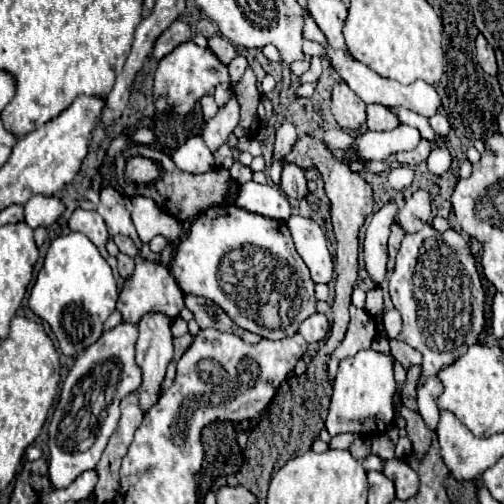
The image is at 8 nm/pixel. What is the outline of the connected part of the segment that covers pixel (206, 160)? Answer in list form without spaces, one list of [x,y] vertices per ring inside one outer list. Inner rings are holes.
[[[193,136],[183,146],[179,146],[179,150],[173,154],[173,162],[179,166],[179,170],[189,174],[205,174],[215,168],[213,154],[201,136]]]

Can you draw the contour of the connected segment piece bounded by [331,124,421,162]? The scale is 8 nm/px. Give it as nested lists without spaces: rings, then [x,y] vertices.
[[[399,124],[395,130],[389,132],[371,132],[365,130],[359,136],[355,136],[353,146],[345,150],[333,150],[335,158],[339,162],[351,162],[351,160],[387,160],[397,152],[413,150],[421,140],[421,134],[417,128]]]

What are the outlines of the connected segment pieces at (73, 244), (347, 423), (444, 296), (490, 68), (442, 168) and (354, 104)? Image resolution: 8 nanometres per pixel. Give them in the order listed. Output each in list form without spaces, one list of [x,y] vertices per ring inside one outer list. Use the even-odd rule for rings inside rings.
[[[71,232],[51,242],[43,268],[37,274],[29,296],[29,308],[51,326],[65,356],[79,356],[95,344],[103,332],[103,322],[115,310],[119,292],[109,264],[101,258],[97,246],[83,234]]]
[[[359,350],[355,356],[345,358],[339,364],[337,376],[333,380],[333,396],[331,396],[331,404],[329,404],[329,412],[327,412],[327,420],[325,420],[325,428],[331,436],[339,436],[339,434],[355,434],[355,436],[379,436],[387,432],[387,426],[393,422],[395,410],[393,410],[393,394],[397,390],[397,384],[393,380],[393,358],[379,354],[375,350]]]
[[[431,224],[415,234],[405,234],[395,270],[389,278],[389,294],[393,306],[403,316],[399,338],[423,354],[421,374],[425,382],[417,390],[417,404],[427,428],[437,430],[439,410],[435,398],[443,392],[437,372],[465,354],[471,344],[477,344],[485,324],[485,292],[465,238],[451,228],[447,232],[437,232]]]
[[[483,34],[477,36],[477,62],[479,62],[479,66],[481,66],[489,76],[497,76],[495,52],[493,52],[493,48],[487,44],[487,40],[483,38]]]
[[[437,146],[431,150],[429,158],[427,158],[427,168],[433,174],[443,174],[447,172],[451,166],[451,152],[445,146]]]
[[[339,82],[333,86],[333,106],[331,112],[337,124],[345,130],[361,130],[367,124],[365,102],[345,84]]]

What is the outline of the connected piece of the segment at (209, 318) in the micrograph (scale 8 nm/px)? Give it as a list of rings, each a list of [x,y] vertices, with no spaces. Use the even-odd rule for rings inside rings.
[[[185,296],[185,306],[195,314],[195,320],[201,328],[217,328],[221,332],[231,332],[237,334],[239,338],[243,338],[249,344],[259,342],[261,338],[253,332],[247,332],[243,328],[239,328],[219,306],[215,306],[215,302],[199,298],[199,296]]]

